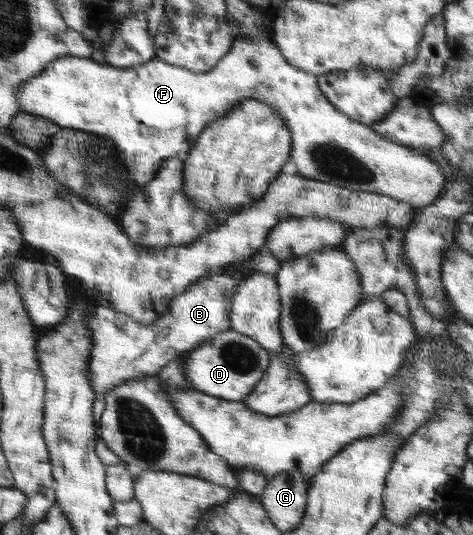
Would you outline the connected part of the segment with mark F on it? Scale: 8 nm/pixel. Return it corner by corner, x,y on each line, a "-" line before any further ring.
261,36
236,39
229,52
207,73
193,73
184,66
173,66
157,58
143,65
122,69
94,62
91,58
65,55
53,60
43,74
27,80
17,92
20,113
48,118
60,128
108,137
123,156
124,166
138,186
145,185
154,177
163,159
186,155
211,122
239,106
243,100
259,100
282,114
291,136
290,159
295,162
298,174
304,177
333,183
347,190
383,194
417,210
433,204
445,192
447,182
442,170
427,152
419,154
405,145
390,142
371,130
370,126
349,118
333,107
319,90
317,77
290,66
276,43

